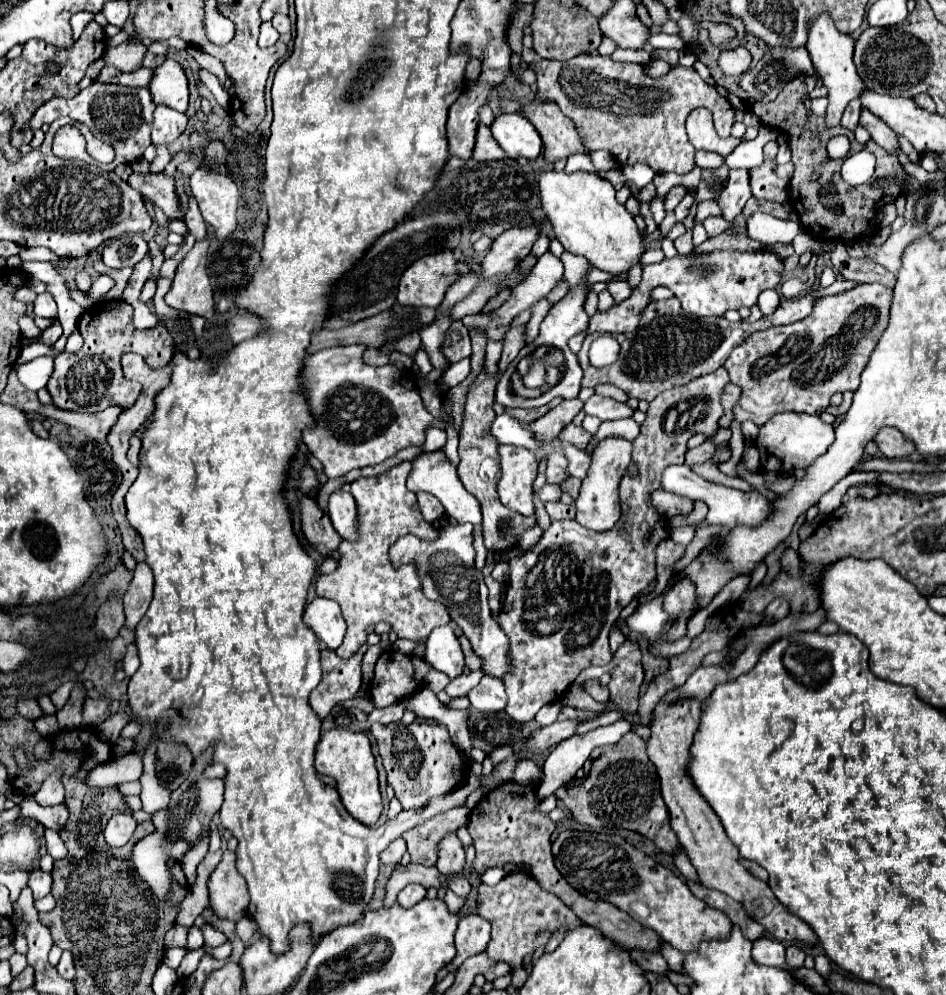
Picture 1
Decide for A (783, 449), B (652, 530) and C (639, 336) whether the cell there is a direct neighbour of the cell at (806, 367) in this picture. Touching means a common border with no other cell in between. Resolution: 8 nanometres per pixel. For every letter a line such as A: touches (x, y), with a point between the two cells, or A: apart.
A: touches (787, 412)
B: touches (728, 373)
C: touches (788, 323)

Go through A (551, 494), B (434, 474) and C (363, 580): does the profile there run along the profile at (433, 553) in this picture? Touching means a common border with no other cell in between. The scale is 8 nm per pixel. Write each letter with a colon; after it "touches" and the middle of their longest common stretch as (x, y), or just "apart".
A: apart
B: touches (464, 522)
C: touches (416, 569)

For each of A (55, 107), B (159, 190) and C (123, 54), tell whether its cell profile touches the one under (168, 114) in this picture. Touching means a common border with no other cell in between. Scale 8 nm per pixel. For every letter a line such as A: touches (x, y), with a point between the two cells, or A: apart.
A: touches (151, 124)
B: apart
C: apart

